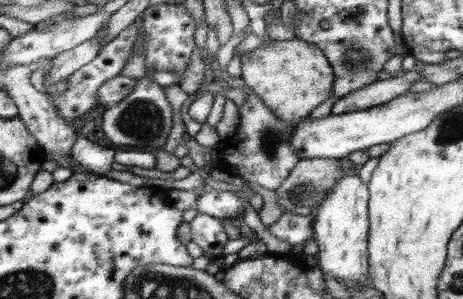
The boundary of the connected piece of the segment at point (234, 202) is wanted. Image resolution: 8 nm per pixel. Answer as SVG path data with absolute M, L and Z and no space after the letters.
M211 190L204 192L196 201L195 209L221 220L237 217L238 211L244 215L244 203L232 192Z

